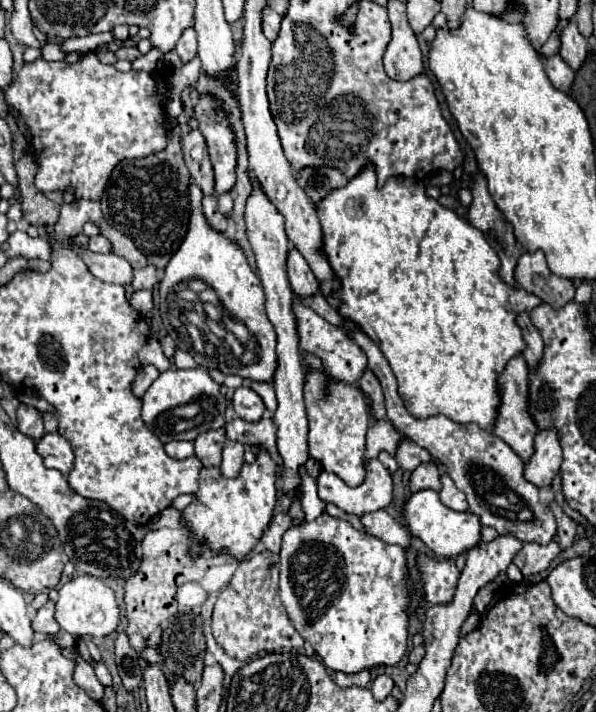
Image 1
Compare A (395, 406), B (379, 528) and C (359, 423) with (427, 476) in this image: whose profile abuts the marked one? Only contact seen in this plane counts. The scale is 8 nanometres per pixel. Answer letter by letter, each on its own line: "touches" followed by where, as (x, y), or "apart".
A: touches (439, 465)
B: apart
C: apart

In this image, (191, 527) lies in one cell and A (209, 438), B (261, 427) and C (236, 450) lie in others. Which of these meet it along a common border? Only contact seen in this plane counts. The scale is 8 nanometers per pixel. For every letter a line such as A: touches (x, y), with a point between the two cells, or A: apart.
A: touches (211, 466)
B: touches (270, 456)
C: touches (231, 477)

